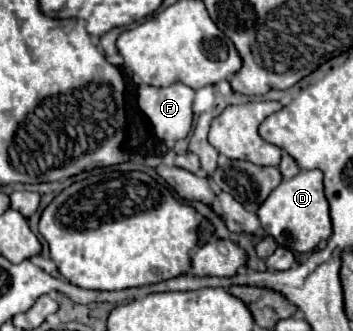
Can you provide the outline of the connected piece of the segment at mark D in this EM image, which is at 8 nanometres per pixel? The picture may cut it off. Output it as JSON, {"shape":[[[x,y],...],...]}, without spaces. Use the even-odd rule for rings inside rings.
{"shape":[[[300,170],[294,178],[282,180],[258,208],[258,220],[266,234],[270,234],[280,246],[296,252],[312,252],[322,240],[328,240],[332,234],[328,202],[322,188],[322,172]]]}

